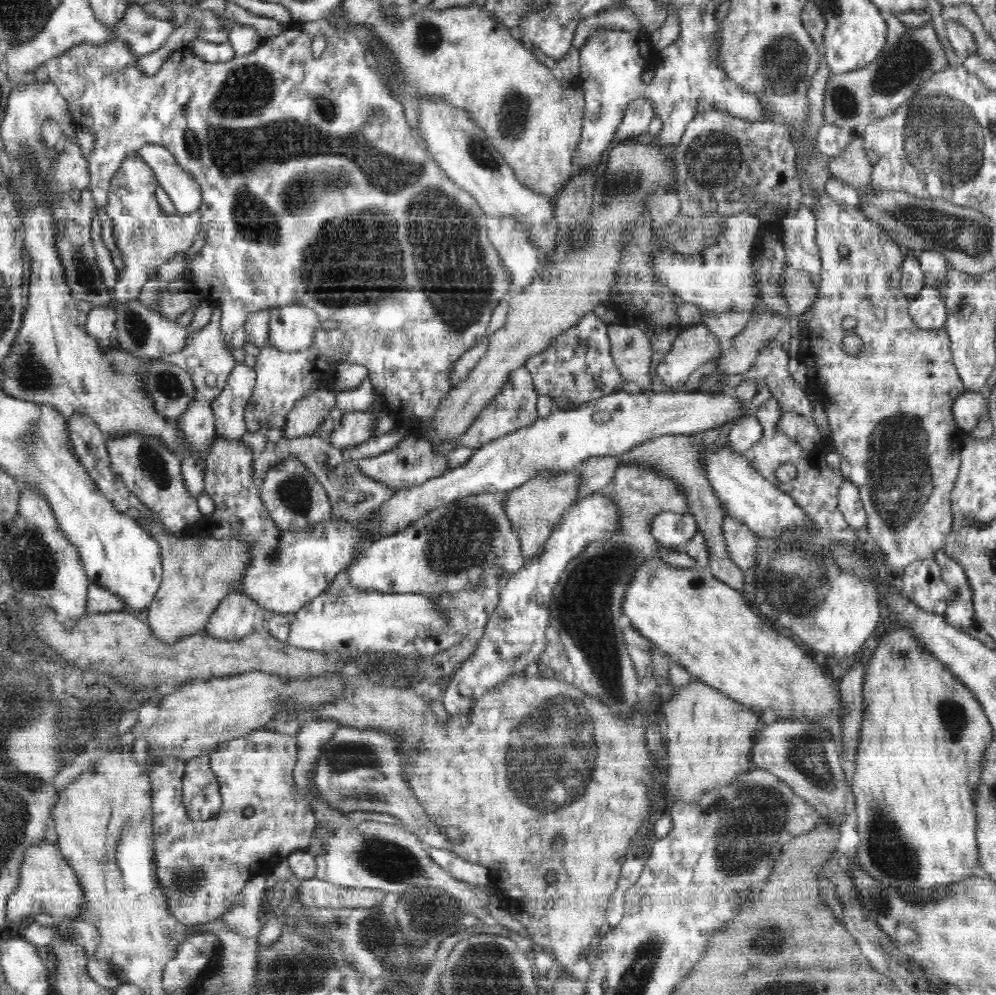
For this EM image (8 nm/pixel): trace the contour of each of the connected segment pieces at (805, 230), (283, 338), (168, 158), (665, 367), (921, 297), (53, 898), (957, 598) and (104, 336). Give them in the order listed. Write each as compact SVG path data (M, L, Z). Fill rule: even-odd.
M803 201L796 214L783 217L783 248L786 261L795 270L810 273L814 287L821 286L822 259L816 236L816 219Z
M294 304L275 307L269 312L269 345L282 352L294 353L306 352L310 346L314 346L314 332L322 326L314 310Z
M145 144L137 152L153 170L160 188L168 194L178 214L190 214L200 208L202 193L199 184L176 162L167 147Z
M702 324L689 325L676 338L672 349L658 358L658 372L662 382L677 387L698 367L717 362L723 344Z
M925 285L908 306L908 314L914 324L921 330L933 330L945 326L948 309L940 290Z
M40 842L26 850L20 866L18 889L6 900L8 922L32 921L37 914L50 914L55 919L76 918L84 910L85 895L74 874L74 869L64 859L57 845Z
M966 584L962 590L958 590L958 594L949 598L944 618L948 624L964 632L967 632L970 625L978 626L974 619L973 592L969 584Z
M104 300L98 308L92 308L83 317L85 330L99 341L104 349L110 349L115 336L116 310L110 307L110 302Z

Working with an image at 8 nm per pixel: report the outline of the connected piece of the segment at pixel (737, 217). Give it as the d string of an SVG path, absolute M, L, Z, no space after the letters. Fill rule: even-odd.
M740 212L727 217L717 239L695 255L672 253L668 247L658 251L651 262L654 277L660 281L660 285L674 291L680 301L696 304L704 313L752 312L758 302L762 303L762 288L756 284L756 279L760 279L759 269L750 263L760 223L760 219L751 214Z

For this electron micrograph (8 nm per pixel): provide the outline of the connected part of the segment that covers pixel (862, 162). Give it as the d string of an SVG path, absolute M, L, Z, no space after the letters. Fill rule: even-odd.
M855 133L853 139L842 149L839 155L828 162L828 176L848 183L861 194L868 191L871 181L872 163L864 150L864 139Z

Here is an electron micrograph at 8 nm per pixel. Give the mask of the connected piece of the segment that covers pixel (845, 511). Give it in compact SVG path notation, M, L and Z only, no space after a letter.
M844 479L838 489L837 509L843 514L850 528L864 533L867 516L860 500L859 488L850 479Z

